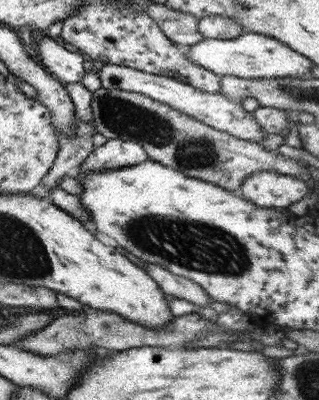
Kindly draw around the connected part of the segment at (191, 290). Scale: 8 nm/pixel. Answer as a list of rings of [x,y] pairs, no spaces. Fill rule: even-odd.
[[[143,262],[146,267],[145,272],[156,282],[156,285],[166,295],[173,295],[174,298],[185,299],[194,307],[206,306],[212,302],[204,289],[196,285],[193,281],[170,273],[160,266]]]

